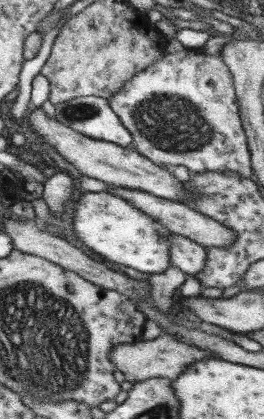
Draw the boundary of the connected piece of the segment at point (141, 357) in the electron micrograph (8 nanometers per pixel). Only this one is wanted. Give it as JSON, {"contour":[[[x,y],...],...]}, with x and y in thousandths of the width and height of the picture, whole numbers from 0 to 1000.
{"contour":[[[617,797],[572,811],[534,811],[485,821],[451,821],[420,838],[420,864],[436,869],[443,885],[458,885],[473,909],[542,909],[580,900],[617,905],[663,905],[708,871],[777,854],[807,854],[792,838],[746,833],[735,823],[708,823],[682,814],[682,804],[655,804],[652,797]]]}

